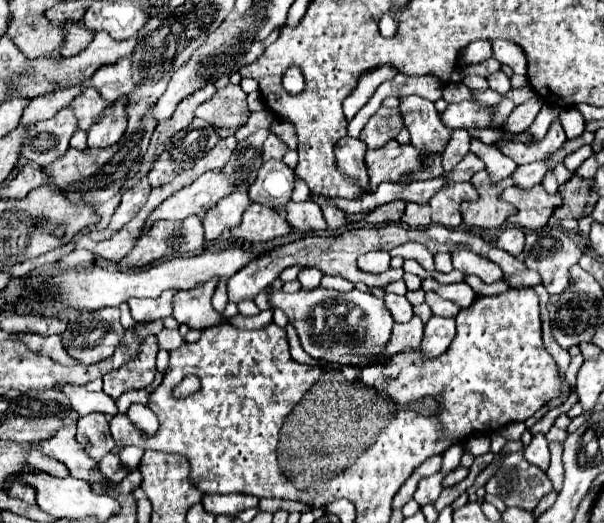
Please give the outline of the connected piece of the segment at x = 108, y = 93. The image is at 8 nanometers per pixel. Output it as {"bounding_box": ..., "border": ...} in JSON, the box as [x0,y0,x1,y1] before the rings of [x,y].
{"bounding_box":[88,58,134,102],"border":[[[120,58],[114,64],[104,64],[100,66],[94,76],[88,80],[92,88],[98,90],[98,94],[108,100],[114,102],[118,98],[128,96],[134,90],[134,80],[132,80],[132,66],[128,58]]]}

